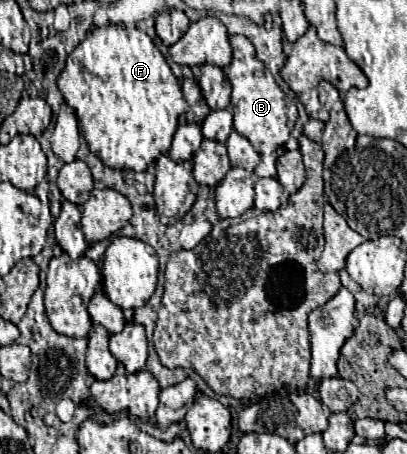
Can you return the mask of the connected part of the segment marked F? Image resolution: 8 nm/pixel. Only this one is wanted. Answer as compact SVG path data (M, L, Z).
M104 25L90 31L86 39L68 55L58 77L58 89L64 95L66 105L74 111L88 149L112 169L146 171L150 163L170 151L178 117L188 111L180 81L174 77L152 39L144 31L126 29L124 25Z

